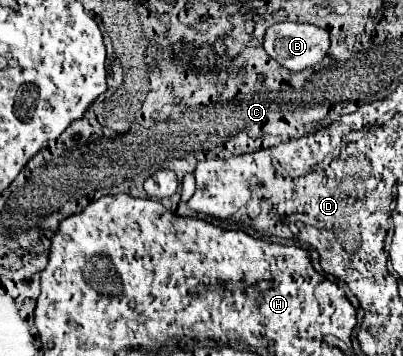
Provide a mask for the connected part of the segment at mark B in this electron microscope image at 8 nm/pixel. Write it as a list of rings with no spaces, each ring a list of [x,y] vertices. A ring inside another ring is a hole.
[[[275,23],[265,33],[265,51],[289,71],[319,63],[329,49],[329,33],[305,23]]]

